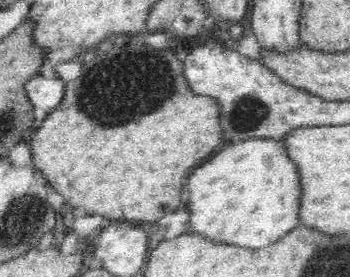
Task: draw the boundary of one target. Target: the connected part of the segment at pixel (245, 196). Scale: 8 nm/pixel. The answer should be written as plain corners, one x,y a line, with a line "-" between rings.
251,137
239,144
227,144
225,149
187,176
183,190
191,211
186,232
201,233
217,243
237,244
249,249
263,248
275,244
300,225
299,206
303,191
299,169
291,161
282,139

